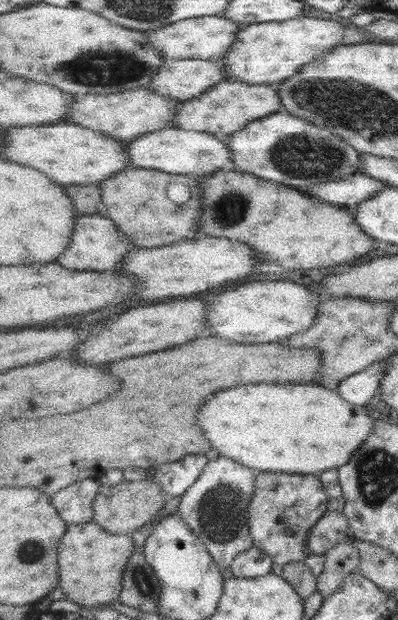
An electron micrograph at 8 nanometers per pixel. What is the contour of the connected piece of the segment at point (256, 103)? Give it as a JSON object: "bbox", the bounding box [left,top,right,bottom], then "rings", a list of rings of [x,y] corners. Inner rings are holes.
{"bbox":[174,81,283,139],"rings":[[[222,81],[200,97],[179,104],[174,128],[213,133],[217,138],[226,139],[243,130],[251,121],[268,117],[283,106],[278,87],[250,85],[242,81]]]}

